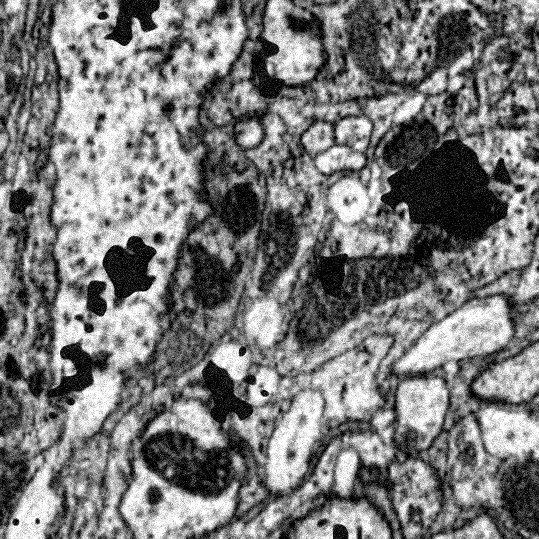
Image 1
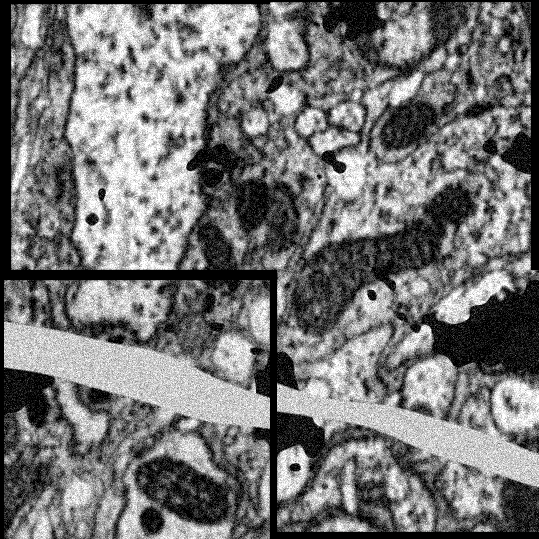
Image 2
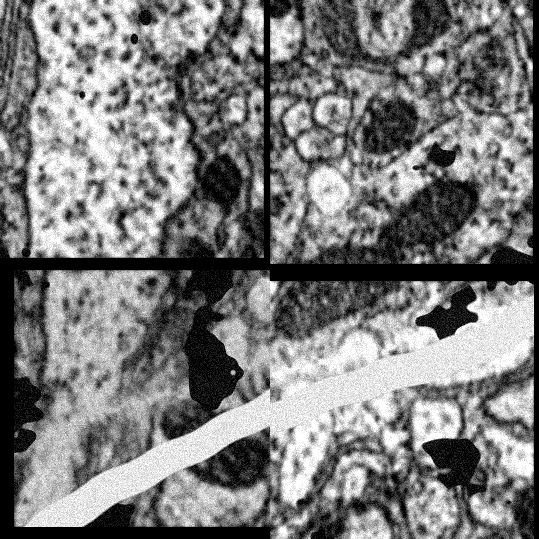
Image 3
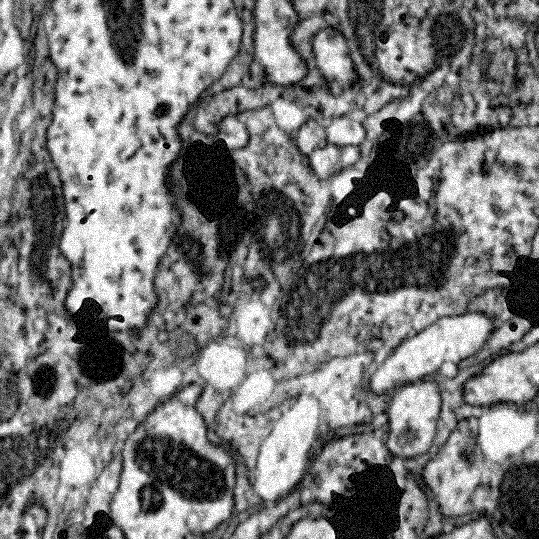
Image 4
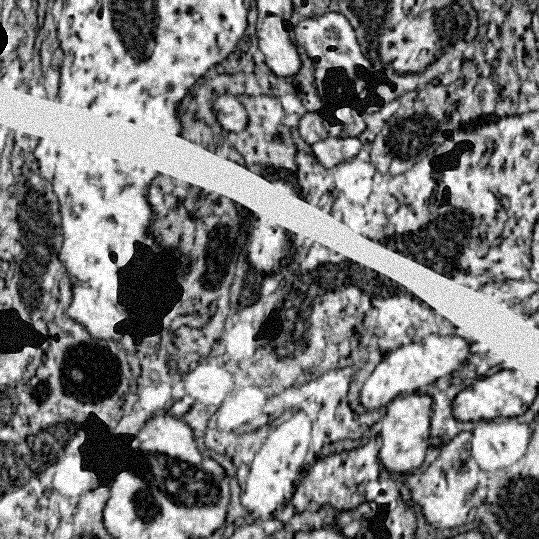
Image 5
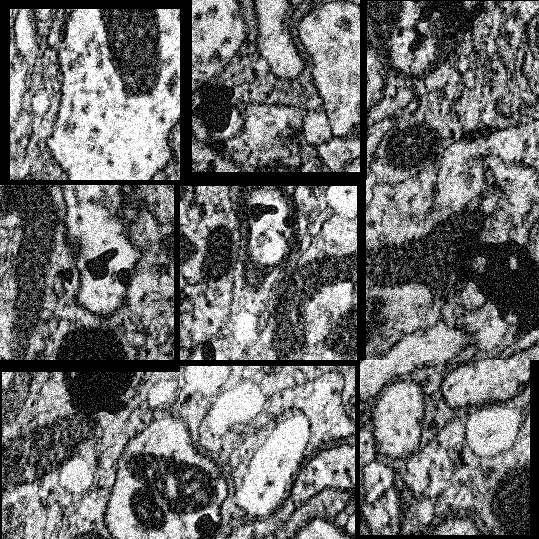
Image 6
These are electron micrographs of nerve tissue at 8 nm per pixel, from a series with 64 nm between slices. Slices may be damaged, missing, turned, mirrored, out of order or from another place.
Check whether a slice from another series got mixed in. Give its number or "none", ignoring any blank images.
none

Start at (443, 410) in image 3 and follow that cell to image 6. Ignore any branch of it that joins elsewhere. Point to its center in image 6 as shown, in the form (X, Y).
(397, 422)

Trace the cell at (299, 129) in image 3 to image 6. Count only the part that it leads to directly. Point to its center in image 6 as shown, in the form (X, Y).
(316, 125)

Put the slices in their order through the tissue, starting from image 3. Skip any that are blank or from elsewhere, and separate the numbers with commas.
3, 1, 2, 4, 5, 6

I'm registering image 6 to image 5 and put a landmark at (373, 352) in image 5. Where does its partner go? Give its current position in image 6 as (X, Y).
(383, 345)

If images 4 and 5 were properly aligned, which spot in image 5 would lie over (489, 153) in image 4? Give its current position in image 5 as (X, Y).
(494, 144)

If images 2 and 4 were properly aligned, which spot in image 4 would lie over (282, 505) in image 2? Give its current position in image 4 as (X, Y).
(280, 497)

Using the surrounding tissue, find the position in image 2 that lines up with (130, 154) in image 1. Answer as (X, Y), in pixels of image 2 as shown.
(146, 141)

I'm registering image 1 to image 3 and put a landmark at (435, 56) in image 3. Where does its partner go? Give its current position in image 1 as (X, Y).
(459, 75)

